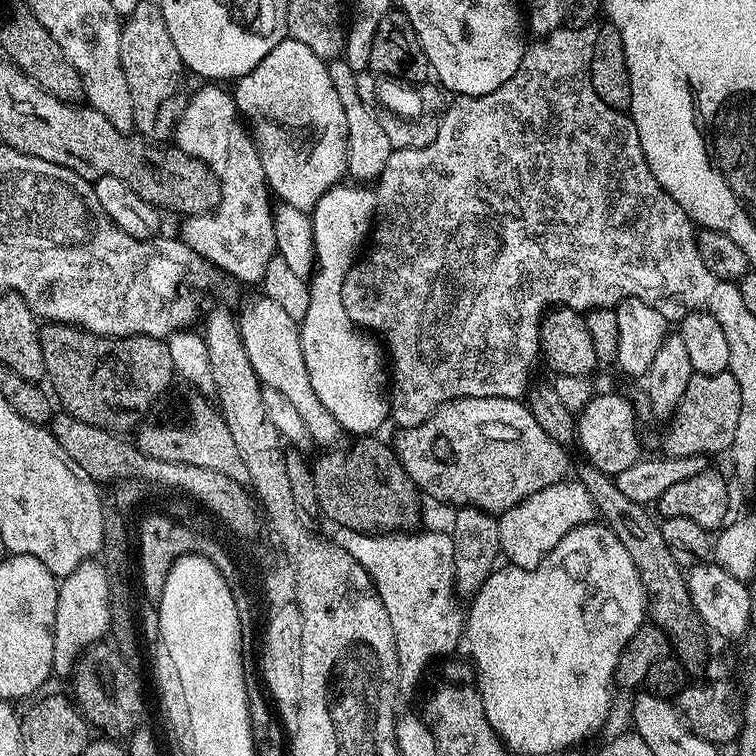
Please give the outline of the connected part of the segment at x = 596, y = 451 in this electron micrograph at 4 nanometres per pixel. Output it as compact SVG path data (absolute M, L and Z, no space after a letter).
M601 391L578 413L575 439L591 467L615 478L622 470L634 466L641 459L640 432L636 429L636 412L624 396Z

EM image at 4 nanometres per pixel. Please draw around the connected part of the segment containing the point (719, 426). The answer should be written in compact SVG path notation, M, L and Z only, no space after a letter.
M731 372L722 374L693 374L682 402L670 417L672 425L668 428L668 437L664 440L664 452L670 456L711 457L711 452L727 453L734 442L734 433L738 431L738 414L742 407L742 390Z

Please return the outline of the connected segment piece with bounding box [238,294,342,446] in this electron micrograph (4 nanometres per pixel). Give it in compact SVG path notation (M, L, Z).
M263 294L257 296L253 304L246 305L241 312L238 312L240 333L246 346L246 358L250 358L250 366L254 366L254 374L258 374L261 385L274 387L284 397L287 397L291 404L295 405L295 409L299 411L300 417L305 422L306 430L312 435L317 445L319 443L324 444L320 446L335 445L339 441L336 439L342 436L342 429L334 418L334 414L330 414L330 410L326 410L326 406L318 402L318 394L314 394L314 386L310 384L310 374L306 370L306 358L302 358L299 323L294 318L290 318L290 314L286 314L286 310L279 308L269 296Z

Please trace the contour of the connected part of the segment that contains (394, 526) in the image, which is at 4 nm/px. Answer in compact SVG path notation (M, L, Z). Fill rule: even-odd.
M364 434L349 448L332 446L311 461L316 503L328 520L349 532L407 532L420 520L422 493L406 474L395 447L375 435Z

